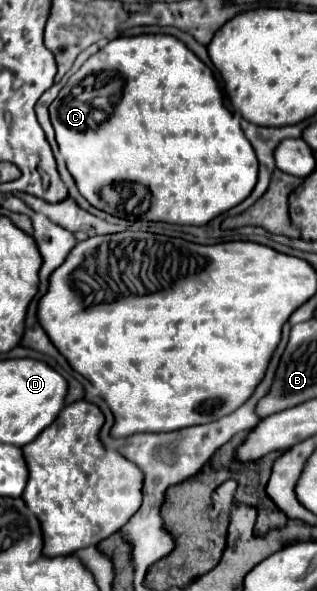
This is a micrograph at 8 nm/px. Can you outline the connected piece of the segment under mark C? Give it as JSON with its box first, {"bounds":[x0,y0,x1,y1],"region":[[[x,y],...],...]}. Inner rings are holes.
{"bounds":[50,35,258,225],"region":[[[136,35],[136,37],[112,39],[106,47],[102,47],[98,53],[86,59],[86,63],[68,79],[64,89],[58,93],[56,101],[52,101],[50,105],[50,119],[56,131],[60,153],[82,197],[92,207],[102,209],[110,215],[128,219],[128,221],[140,219],[140,221],[164,221],[164,223],[176,223],[176,225],[206,225],[220,213],[244,201],[256,185],[258,161],[256,161],[254,149],[252,145],[248,145],[248,139],[244,137],[244,131],[240,129],[240,123],[234,121],[232,113],[222,105],[222,95],[212,77],[212,71],[182,41],[178,41],[172,35]]]}

